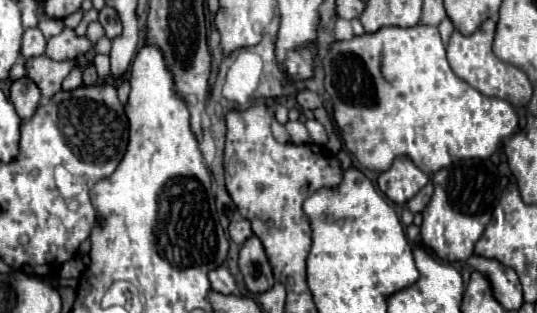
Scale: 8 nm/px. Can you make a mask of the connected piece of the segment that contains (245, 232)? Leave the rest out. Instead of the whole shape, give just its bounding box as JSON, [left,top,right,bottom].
[229,218,253,246]

